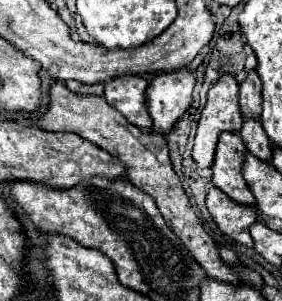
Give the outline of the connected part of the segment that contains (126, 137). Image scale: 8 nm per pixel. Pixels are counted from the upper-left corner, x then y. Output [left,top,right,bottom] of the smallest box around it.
[30,82,240,284]

